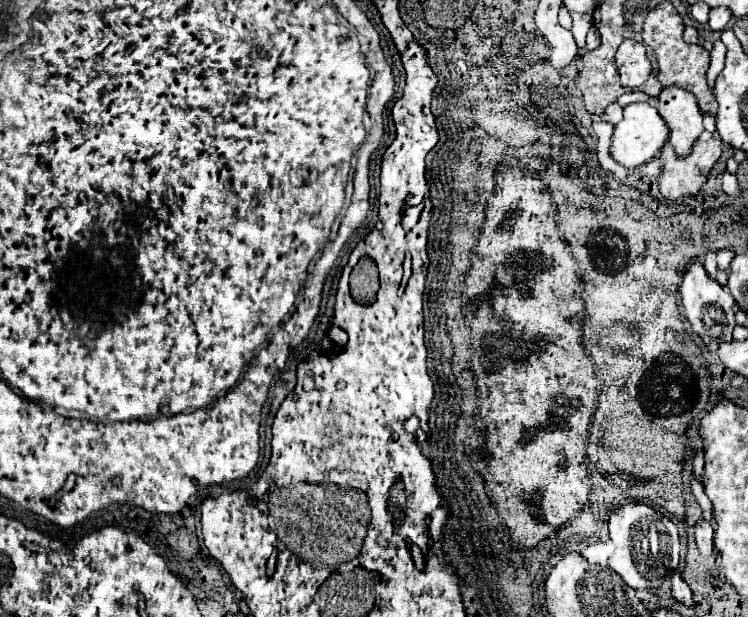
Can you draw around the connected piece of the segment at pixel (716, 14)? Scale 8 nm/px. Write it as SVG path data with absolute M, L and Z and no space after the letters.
M712 8L710 18L708 18L708 26L712 30L724 30L724 28L728 28L730 20L732 20L732 12L728 8Z

